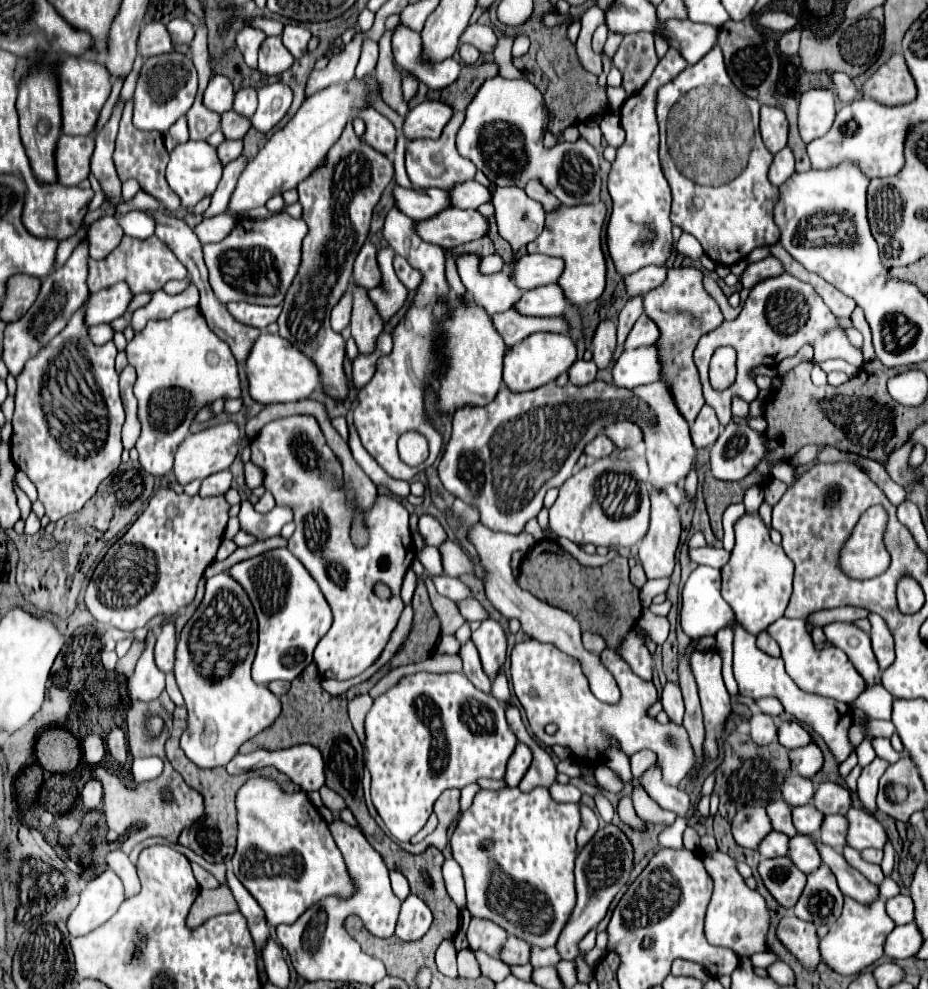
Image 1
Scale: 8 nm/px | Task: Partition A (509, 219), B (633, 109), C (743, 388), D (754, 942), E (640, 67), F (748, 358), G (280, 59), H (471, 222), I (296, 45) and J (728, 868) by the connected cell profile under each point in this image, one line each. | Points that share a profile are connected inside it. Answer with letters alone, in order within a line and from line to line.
A
B
C F
D J
E
G
H
I

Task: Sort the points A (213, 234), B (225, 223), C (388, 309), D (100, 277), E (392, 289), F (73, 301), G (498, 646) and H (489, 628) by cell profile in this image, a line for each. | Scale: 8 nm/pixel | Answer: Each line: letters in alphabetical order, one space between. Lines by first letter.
A B
C E
D
F
G H

